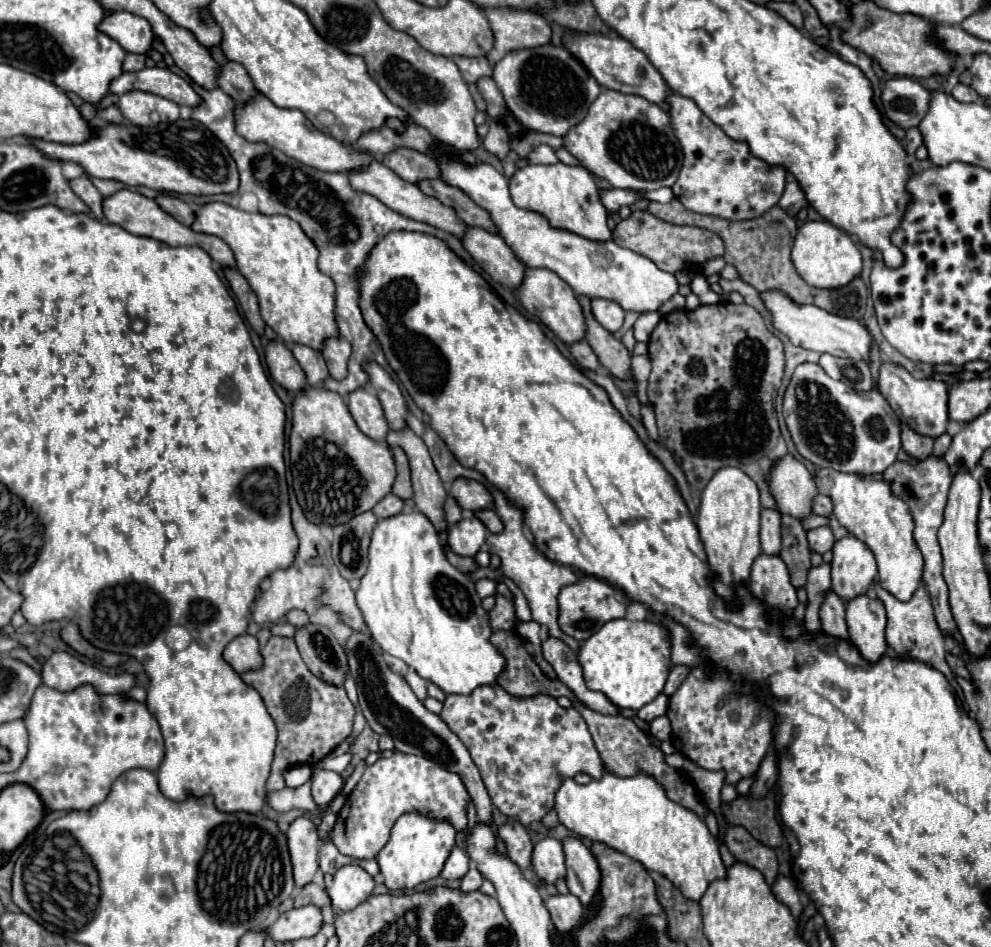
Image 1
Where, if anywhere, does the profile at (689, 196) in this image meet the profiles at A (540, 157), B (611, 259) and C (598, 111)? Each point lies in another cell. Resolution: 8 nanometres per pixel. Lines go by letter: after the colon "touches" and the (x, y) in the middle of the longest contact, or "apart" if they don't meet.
A: apart
B: apart
C: touches (679, 145)

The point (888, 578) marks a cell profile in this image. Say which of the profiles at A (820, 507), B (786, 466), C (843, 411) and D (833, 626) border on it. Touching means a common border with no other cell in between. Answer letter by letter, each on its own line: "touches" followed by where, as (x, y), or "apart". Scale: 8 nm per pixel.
A: touches (831, 499)
B: touches (815, 484)
C: touches (848, 473)
D: apart

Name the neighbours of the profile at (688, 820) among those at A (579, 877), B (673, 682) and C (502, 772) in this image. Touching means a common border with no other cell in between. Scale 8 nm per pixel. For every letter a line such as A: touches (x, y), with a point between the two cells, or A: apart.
A: touches (582, 839)
B: apart
C: touches (559, 788)

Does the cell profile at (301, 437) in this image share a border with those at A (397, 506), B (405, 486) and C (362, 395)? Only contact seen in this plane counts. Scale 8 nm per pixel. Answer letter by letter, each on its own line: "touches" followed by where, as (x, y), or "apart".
A: touches (381, 500)
B: touches (395, 469)
C: touches (359, 427)

